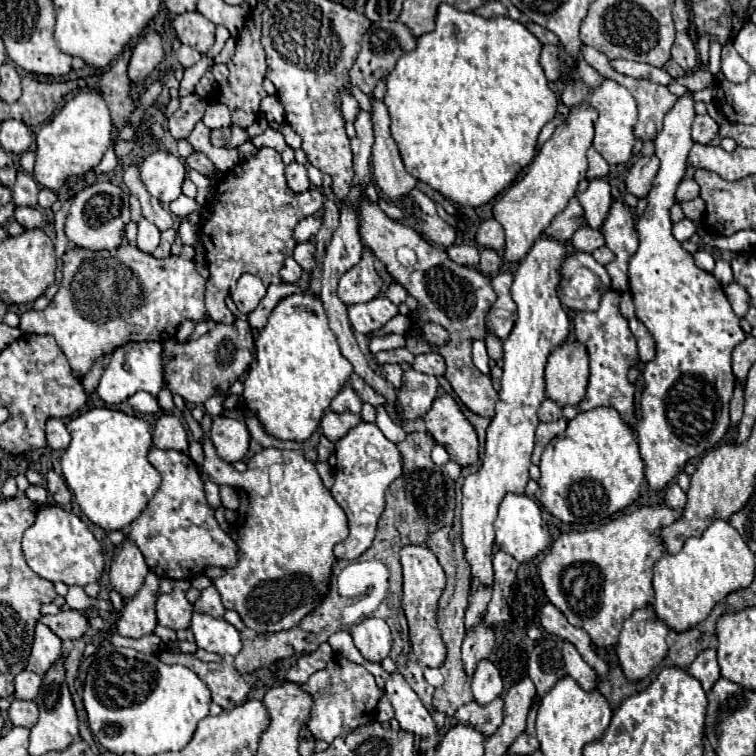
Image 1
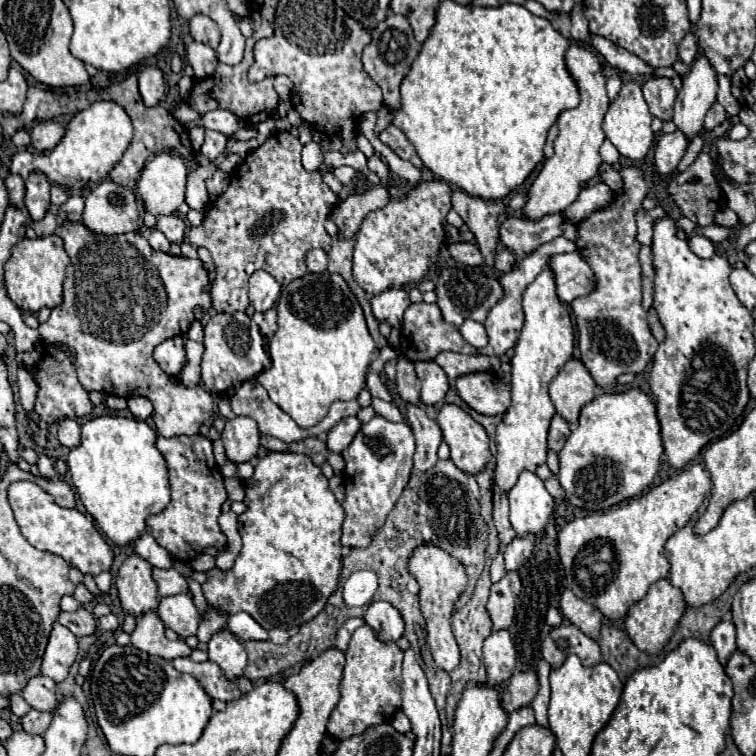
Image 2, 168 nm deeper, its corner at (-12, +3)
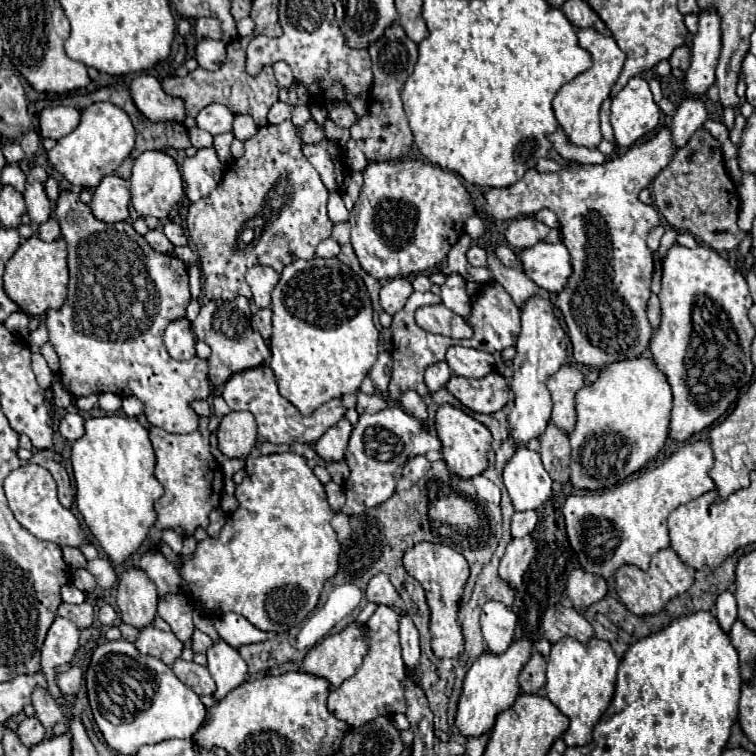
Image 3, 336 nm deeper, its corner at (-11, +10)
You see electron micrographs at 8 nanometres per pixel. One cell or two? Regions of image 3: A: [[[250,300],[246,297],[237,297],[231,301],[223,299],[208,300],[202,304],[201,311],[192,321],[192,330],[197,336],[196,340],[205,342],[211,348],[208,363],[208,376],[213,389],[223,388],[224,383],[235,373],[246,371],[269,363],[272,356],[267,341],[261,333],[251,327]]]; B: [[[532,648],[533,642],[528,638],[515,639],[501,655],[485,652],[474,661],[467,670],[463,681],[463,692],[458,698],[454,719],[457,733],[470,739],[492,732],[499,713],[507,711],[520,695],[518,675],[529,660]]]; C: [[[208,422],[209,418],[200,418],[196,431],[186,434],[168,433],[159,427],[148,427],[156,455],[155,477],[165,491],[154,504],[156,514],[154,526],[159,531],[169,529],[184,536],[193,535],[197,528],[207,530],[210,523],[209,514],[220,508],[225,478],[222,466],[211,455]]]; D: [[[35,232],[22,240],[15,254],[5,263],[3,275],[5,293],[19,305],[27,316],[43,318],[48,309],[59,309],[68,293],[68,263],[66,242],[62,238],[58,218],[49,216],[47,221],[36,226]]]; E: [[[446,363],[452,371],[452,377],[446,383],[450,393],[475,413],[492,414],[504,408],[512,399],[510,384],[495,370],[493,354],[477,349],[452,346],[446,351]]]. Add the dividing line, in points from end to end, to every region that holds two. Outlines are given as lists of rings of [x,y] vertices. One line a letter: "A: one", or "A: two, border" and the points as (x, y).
A: one
B: one
C: one
D: two, border (35, 236), (45, 241), (61, 237)
E: two, border (494, 369), (478, 378), (462, 375), (452, 376)

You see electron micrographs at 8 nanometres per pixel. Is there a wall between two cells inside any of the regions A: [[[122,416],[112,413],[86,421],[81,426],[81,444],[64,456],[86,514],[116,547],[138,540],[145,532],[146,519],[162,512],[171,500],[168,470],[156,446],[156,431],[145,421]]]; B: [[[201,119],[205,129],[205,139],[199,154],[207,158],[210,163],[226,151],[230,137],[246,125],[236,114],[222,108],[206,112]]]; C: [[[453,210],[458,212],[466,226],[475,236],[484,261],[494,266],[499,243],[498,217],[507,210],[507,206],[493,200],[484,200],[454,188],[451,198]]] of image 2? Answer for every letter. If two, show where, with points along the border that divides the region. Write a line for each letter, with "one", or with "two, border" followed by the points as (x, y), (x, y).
A: one
B: two, border (205, 129), (220, 131), (229, 138)
C: one

